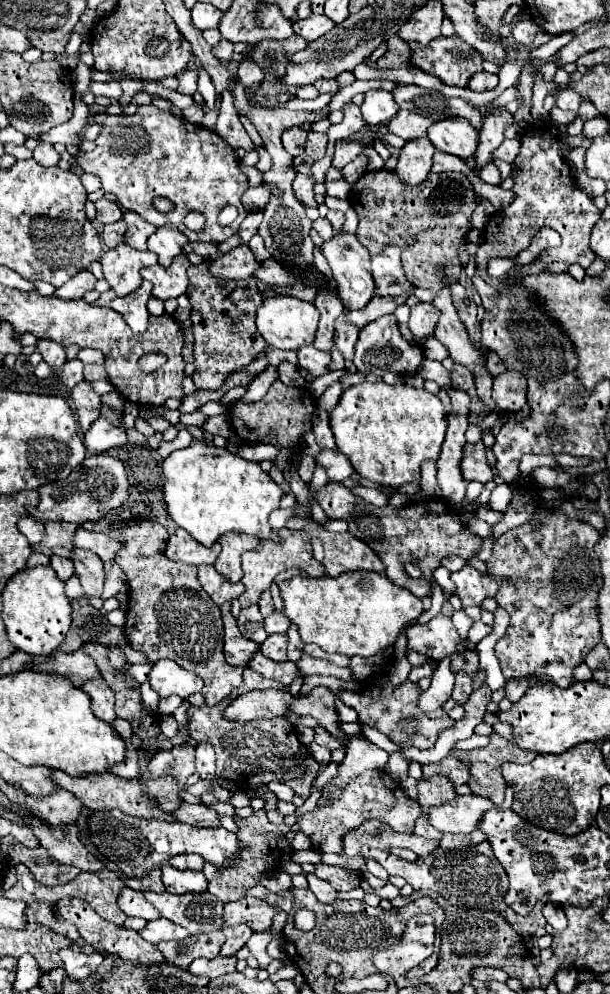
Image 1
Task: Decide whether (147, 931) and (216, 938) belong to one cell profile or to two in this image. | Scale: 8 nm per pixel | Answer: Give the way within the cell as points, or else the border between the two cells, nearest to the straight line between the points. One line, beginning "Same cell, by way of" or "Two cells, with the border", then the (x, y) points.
Two cells, with the border (157, 946), (158, 944), (161, 944), (163, 941), (185, 940), (187, 937), (189, 937), (190, 934)

